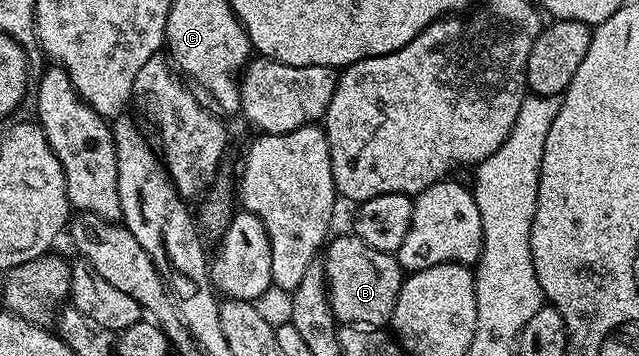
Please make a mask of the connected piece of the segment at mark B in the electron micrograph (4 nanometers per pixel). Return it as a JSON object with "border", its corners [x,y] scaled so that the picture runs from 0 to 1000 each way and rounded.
{"border":[[[556,654],[523,671],[505,697],[504,736],[513,792],[513,846],[527,904],[582,924],[606,916],[612,904],[623,823],[635,781],[618,713],[579,699]]]}

